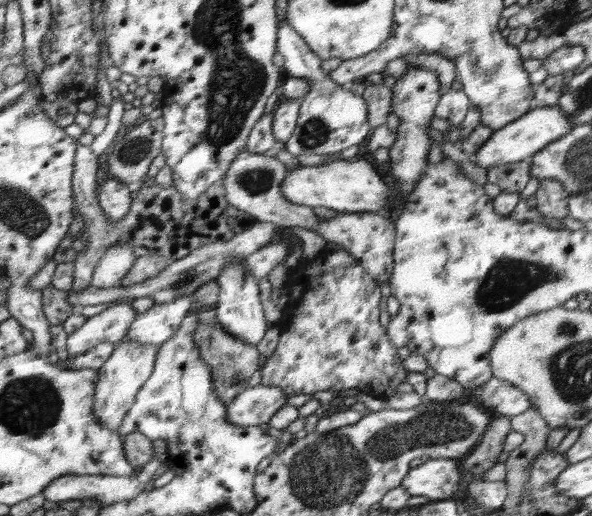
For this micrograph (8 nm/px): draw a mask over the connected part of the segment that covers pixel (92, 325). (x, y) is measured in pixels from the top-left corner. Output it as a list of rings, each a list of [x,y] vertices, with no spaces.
[[[113,303],[108,306],[106,310],[96,314],[96,316],[90,316],[87,322],[84,322],[80,328],[74,330],[71,335],[67,336],[66,340],[66,352],[72,355],[84,354],[88,352],[90,348],[94,348],[98,343],[111,342],[117,344],[124,335],[126,331],[133,324],[134,318],[137,313],[132,309],[132,305],[125,303]]]

